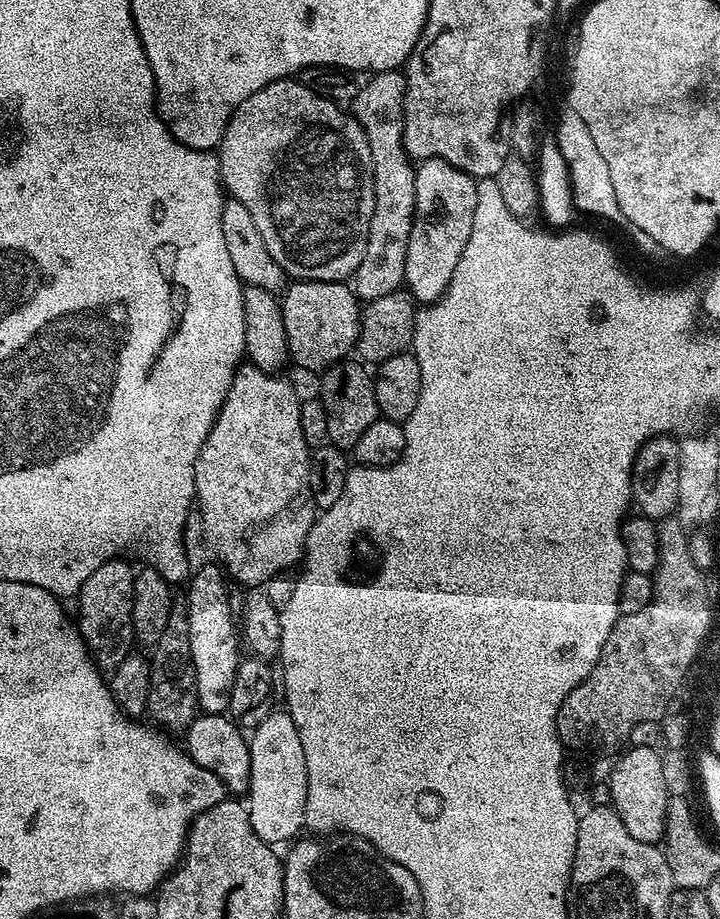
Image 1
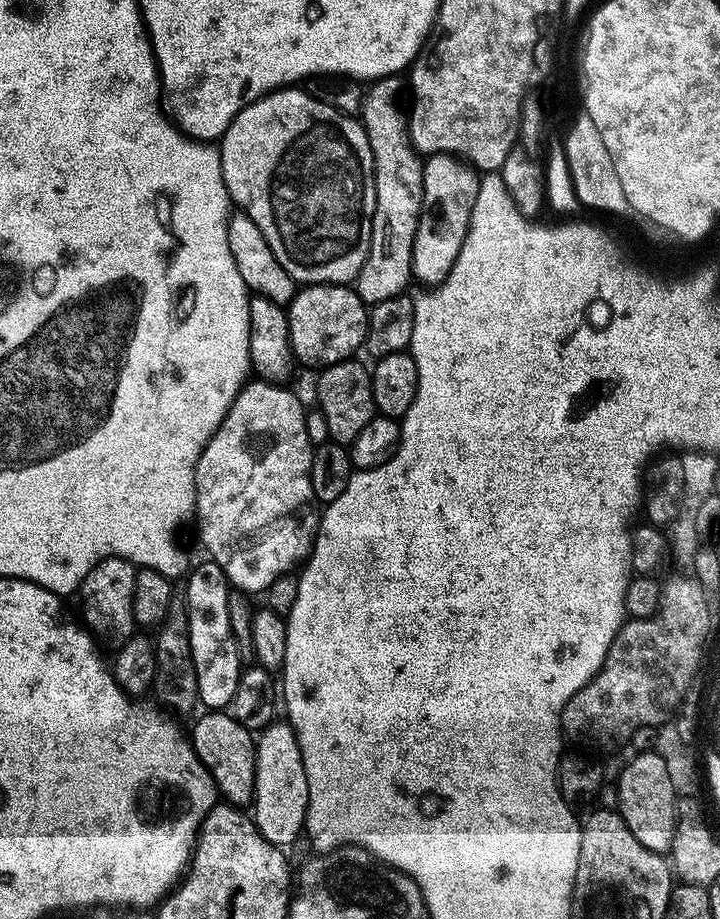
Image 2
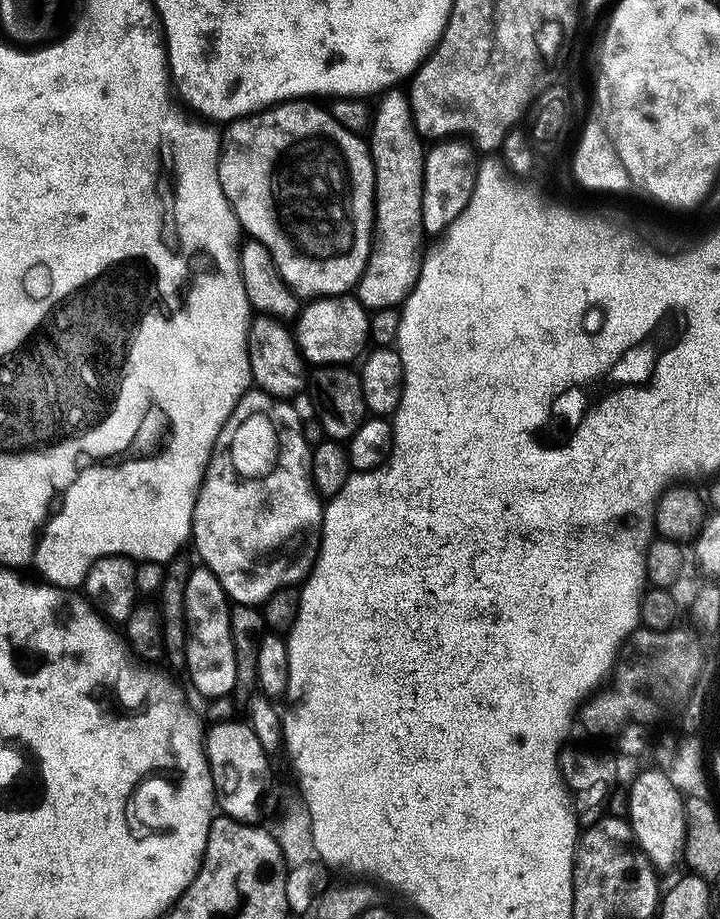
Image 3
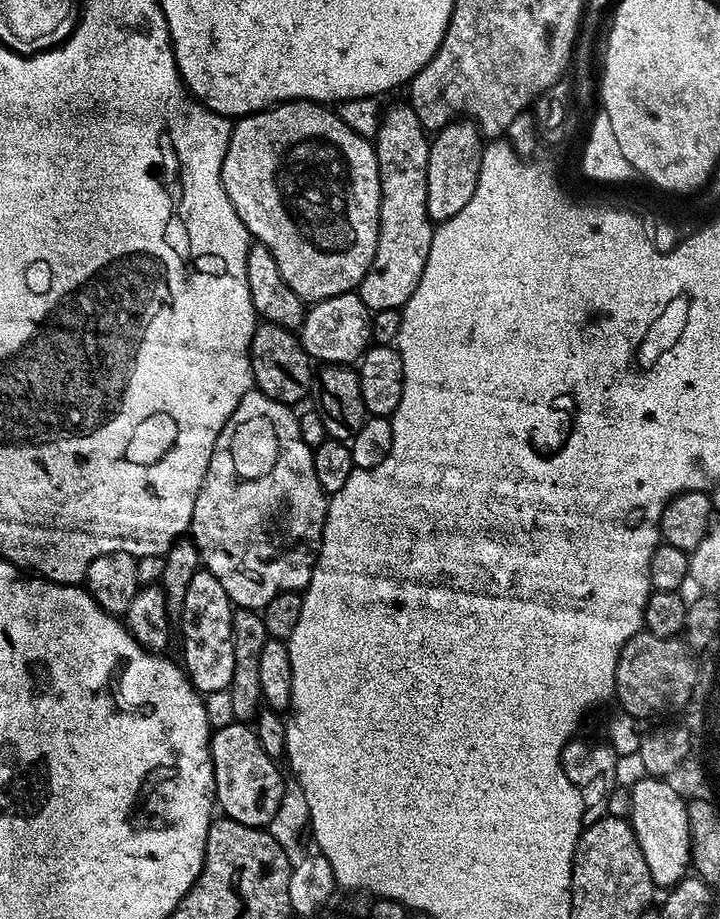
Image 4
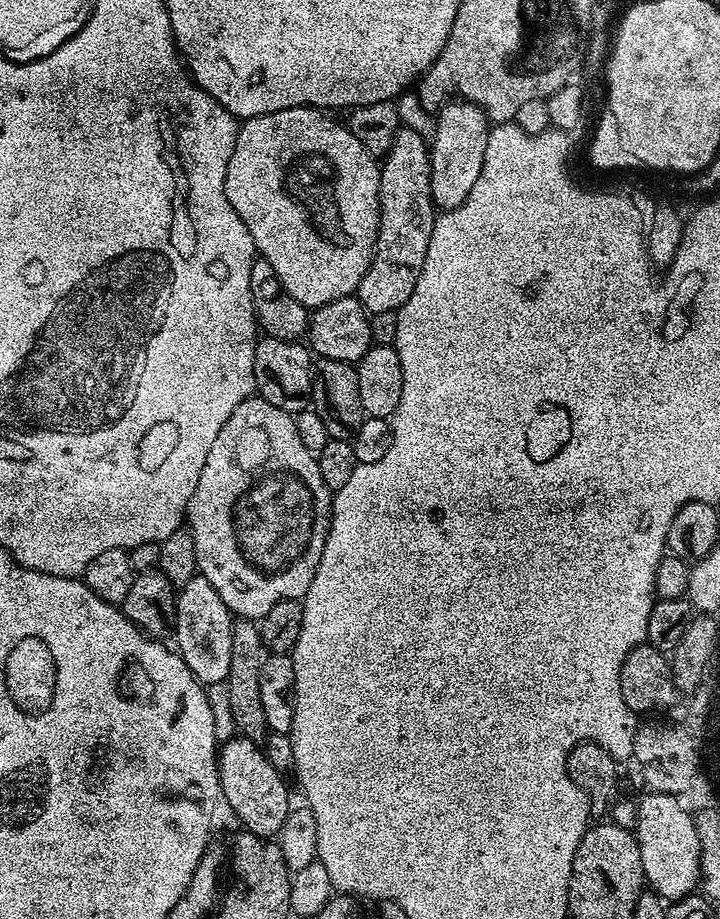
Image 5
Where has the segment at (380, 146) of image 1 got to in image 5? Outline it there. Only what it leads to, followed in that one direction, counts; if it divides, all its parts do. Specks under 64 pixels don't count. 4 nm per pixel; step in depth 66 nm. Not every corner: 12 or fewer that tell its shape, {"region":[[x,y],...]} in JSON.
{"region":[[397,130],[355,297],[372,316],[414,294],[438,209],[430,144]]}

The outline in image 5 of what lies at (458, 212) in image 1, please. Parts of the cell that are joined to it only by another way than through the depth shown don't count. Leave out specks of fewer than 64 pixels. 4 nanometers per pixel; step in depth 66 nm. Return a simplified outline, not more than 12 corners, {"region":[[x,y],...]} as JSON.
{"region":[[449,99],[430,135],[437,209],[462,206],[482,174],[490,121]]}

